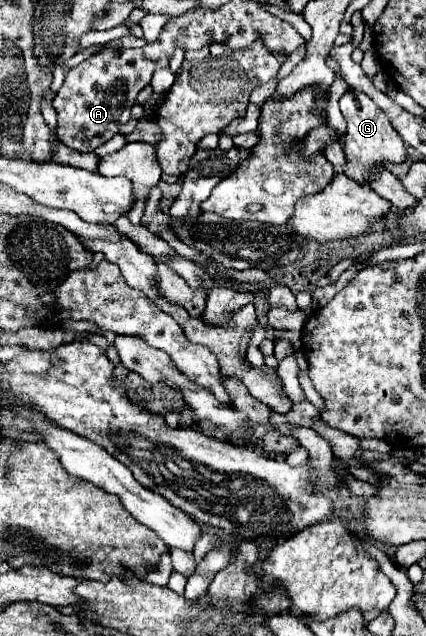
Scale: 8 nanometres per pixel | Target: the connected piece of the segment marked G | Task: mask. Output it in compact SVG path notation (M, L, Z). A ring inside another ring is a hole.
M347 92L339 100L341 112L347 120L347 132L345 132L345 174L353 178L359 184L367 182L367 168L373 164L381 164L385 160L389 162L403 162L407 158L405 142L397 134L397 130L391 126L389 116L363 92Z

